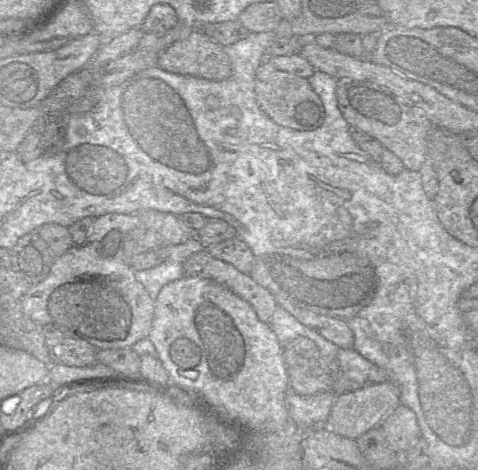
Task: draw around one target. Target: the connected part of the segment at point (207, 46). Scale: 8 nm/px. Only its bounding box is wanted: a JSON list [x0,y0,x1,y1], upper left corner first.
[157,28,232,80]

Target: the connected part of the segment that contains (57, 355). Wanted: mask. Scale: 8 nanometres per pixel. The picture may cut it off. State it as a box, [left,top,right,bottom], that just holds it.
[50,337,98,367]

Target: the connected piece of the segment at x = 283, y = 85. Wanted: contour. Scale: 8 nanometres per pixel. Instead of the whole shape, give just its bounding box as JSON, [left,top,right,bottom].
[255,62,325,131]

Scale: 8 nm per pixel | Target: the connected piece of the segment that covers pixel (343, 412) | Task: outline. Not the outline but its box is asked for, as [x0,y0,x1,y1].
[325,381,400,440]

